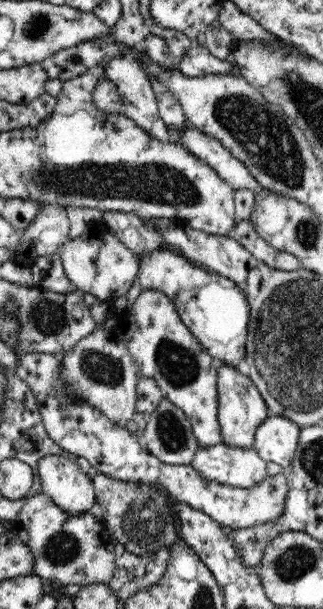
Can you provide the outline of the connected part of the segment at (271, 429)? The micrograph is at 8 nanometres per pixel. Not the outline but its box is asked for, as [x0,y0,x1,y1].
[253,416,300,469]

